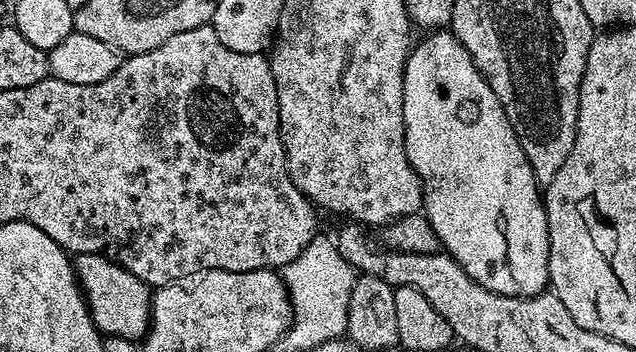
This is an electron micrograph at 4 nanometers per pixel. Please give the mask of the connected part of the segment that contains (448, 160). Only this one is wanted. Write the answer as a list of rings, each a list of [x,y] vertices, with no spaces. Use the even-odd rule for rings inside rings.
[[[436,29],[424,40],[413,46],[411,55],[406,61],[404,70],[404,140],[406,141],[406,157],[410,165],[418,173],[420,182],[424,185],[423,214],[427,215],[434,233],[438,233],[441,248],[459,263],[469,277],[478,281],[486,289],[499,295],[520,297],[525,299],[531,295],[539,295],[549,286],[548,258],[550,257],[550,241],[548,240],[548,218],[544,208],[541,184],[536,182],[534,169],[530,169],[530,161],[526,153],[522,153],[522,145],[498,101],[494,97],[494,89],[482,77],[482,73],[474,65],[470,53],[460,44],[458,37],[448,29]]]

